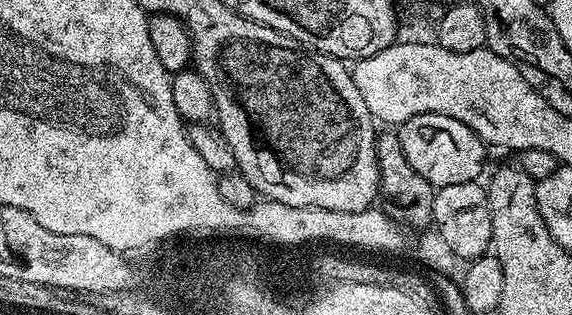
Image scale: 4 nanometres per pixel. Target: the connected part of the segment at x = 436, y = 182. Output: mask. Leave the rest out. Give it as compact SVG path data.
M415 114L415 118L407 118L396 129L403 146L403 154L407 154L407 162L427 178L434 189L456 184L471 184L478 179L477 175L485 168L485 152L487 146L459 118L447 118L447 114Z

